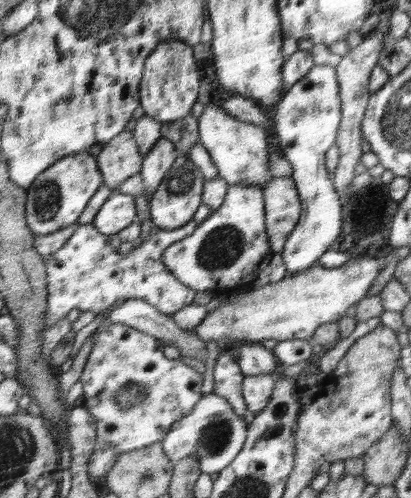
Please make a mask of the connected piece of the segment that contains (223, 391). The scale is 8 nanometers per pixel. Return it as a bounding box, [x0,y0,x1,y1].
[212,350,247,415]

